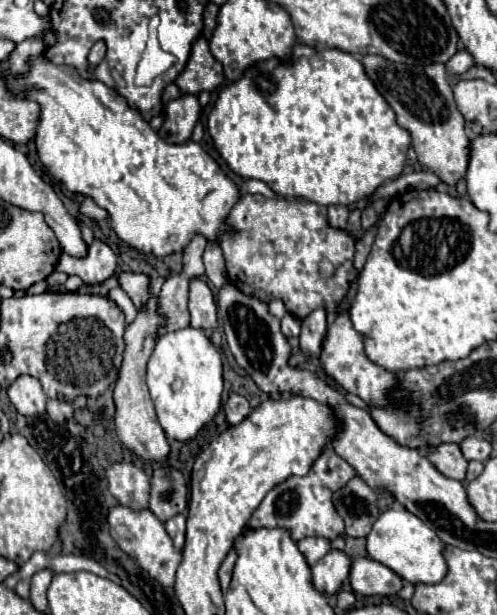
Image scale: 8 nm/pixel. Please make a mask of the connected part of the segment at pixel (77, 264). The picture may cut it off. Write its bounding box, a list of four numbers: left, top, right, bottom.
[57,238,117,284]

